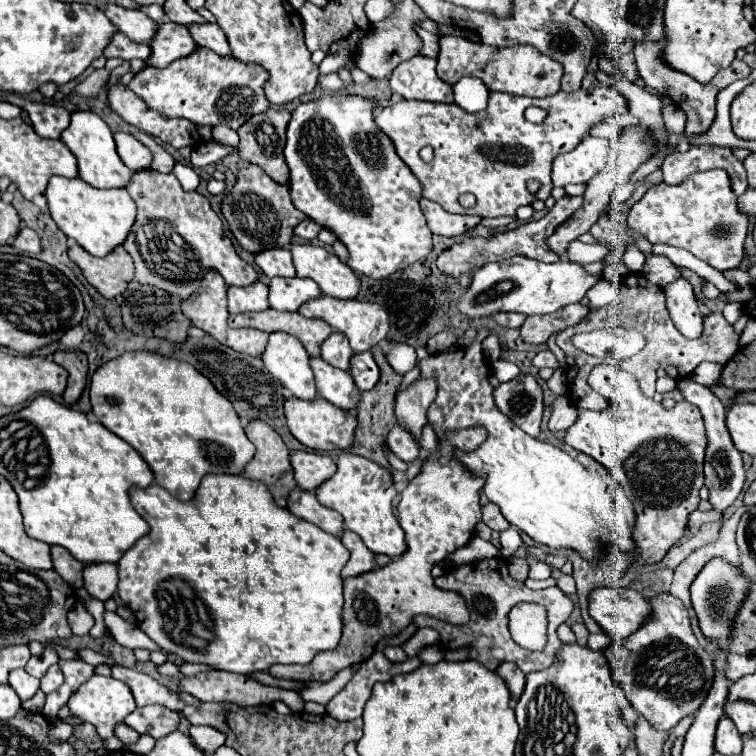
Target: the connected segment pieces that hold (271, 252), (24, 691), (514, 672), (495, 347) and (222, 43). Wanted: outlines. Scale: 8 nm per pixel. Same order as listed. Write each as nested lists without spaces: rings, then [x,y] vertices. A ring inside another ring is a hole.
[[[268,248],[268,250],[256,252],[254,260],[268,278],[272,278],[272,276],[296,276],[292,256],[286,248]]]
[[[18,668],[18,670],[10,672],[10,686],[16,690],[20,700],[28,700],[28,698],[32,698],[38,692],[40,680],[30,676],[26,670]]]
[[[502,662],[498,668],[496,668],[496,674],[506,682],[510,694],[514,700],[520,698],[522,690],[524,690],[524,672],[516,666],[516,664],[510,664],[510,662]]]
[[[488,336],[488,338],[484,338],[482,350],[484,350],[484,356],[486,356],[488,360],[490,360],[490,358],[492,358],[492,362],[498,360],[498,358],[500,358],[500,342],[498,342],[498,336]]]
[[[188,24],[186,28],[192,32],[190,36],[198,46],[210,48],[220,56],[230,56],[230,46],[218,24]]]

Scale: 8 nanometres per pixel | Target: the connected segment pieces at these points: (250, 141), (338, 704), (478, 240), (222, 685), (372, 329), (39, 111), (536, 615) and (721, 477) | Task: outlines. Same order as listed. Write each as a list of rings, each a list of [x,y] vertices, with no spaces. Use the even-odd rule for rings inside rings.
[[[270,108],[264,114],[252,116],[246,124],[242,124],[236,132],[240,136],[238,144],[238,156],[246,164],[256,164],[260,166],[274,182],[278,184],[288,184],[288,166],[284,162],[284,142],[286,142],[286,126],[290,122],[290,112],[284,108]]]
[[[382,652],[372,654],[366,662],[360,664],[360,670],[346,684],[346,688],[326,704],[326,712],[336,720],[354,720],[362,716],[362,708],[368,702],[372,686],[376,682],[386,682],[396,674],[412,672],[414,668],[418,668],[418,664],[422,664],[418,658],[396,664],[390,662]]]
[[[564,196],[560,200],[556,200],[556,206],[552,210],[548,210],[548,214],[540,220],[530,220],[526,224],[520,224],[518,228],[514,230],[508,230],[508,232],[498,232],[490,238],[484,238],[484,236],[466,236],[462,242],[446,248],[436,264],[438,264],[438,270],[442,274],[450,274],[450,276],[462,276],[462,274],[468,274],[468,272],[474,272],[478,268],[482,268],[484,264],[490,264],[490,262],[496,262],[496,260],[504,260],[504,258],[512,258],[516,254],[524,254],[528,258],[536,258],[540,262],[558,262],[560,256],[550,252],[548,248],[548,238],[554,234],[554,230],[564,222],[568,220],[578,208],[580,204],[584,202],[582,196]]]
[[[202,672],[192,678],[184,678],[180,682],[180,688],[202,702],[232,702],[232,704],[272,704],[274,700],[282,700],[292,712],[304,712],[304,700],[296,690],[282,690],[282,688],[272,688],[264,686],[248,676],[238,676],[232,672]]]
[[[318,296],[316,300],[308,300],[306,304],[302,304],[302,308],[298,310],[302,316],[306,318],[322,318],[326,320],[334,330],[346,334],[346,338],[350,340],[350,346],[354,352],[364,352],[370,350],[370,346],[378,344],[380,340],[384,340],[388,336],[388,314],[382,306],[374,304],[374,302],[366,302],[366,300],[338,300],[332,296]]]
[[[24,102],[24,110],[32,120],[32,128],[42,138],[60,138],[60,132],[70,124],[70,112],[48,102]]]
[[[516,604],[510,614],[510,634],[516,644],[528,650],[542,650],[546,644],[546,610],[538,604]]]
[[[684,378],[676,384],[676,388],[684,394],[684,398],[692,404],[696,404],[704,416],[706,422],[706,434],[708,434],[708,448],[706,448],[706,462],[704,462],[704,486],[708,488],[710,496],[708,502],[712,504],[714,510],[724,512],[726,508],[730,508],[734,504],[734,500],[738,498],[738,494],[742,492],[744,480],[746,480],[746,472],[742,466],[742,454],[734,448],[732,438],[728,434],[728,428],[724,424],[726,418],[726,408],[724,404],[710,392],[710,388],[696,384],[690,378]]]

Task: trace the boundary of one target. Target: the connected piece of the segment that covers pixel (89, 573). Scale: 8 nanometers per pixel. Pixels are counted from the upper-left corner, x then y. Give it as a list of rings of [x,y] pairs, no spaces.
[[[114,564],[84,566],[84,588],[98,600],[108,600],[116,592],[118,568]]]

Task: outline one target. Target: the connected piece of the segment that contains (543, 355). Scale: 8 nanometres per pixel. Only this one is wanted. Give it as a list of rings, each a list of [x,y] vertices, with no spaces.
[[[542,350],[542,352],[538,352],[536,356],[534,356],[534,366],[538,366],[538,368],[544,368],[544,366],[550,366],[550,368],[558,368],[558,360],[556,360],[556,356],[550,352],[550,350]]]

